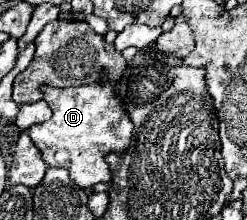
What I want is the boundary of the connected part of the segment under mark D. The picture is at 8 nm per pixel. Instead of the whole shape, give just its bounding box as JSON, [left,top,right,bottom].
[27,81,133,189]

